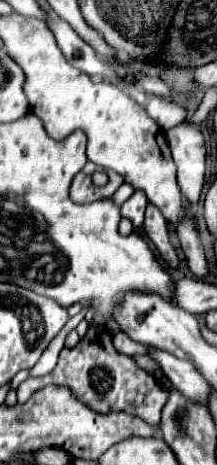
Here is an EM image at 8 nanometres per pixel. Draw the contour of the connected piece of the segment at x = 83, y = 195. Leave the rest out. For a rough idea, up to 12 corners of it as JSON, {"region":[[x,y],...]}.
{"region":[[89,161],[71,183],[69,196],[75,203],[93,203],[111,197],[123,177],[109,171],[109,183],[91,183]]}

